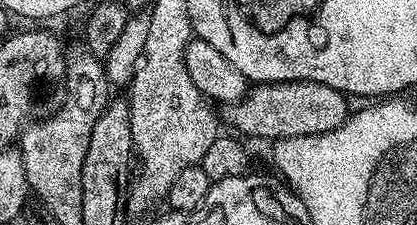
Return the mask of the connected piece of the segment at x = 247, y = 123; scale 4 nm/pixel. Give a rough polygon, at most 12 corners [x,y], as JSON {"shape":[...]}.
{"shape":[[263,82],[225,107],[250,138],[340,128],[347,95],[319,82]]}

